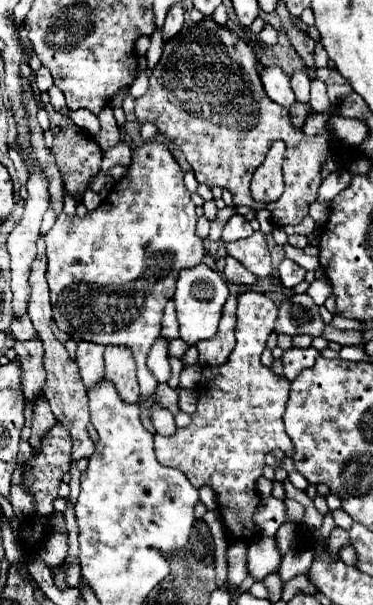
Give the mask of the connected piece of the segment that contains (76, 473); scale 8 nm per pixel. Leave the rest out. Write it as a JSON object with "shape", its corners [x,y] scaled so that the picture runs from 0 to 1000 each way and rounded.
{"shape":[[[204,762],[188,765],[188,818],[182,818],[182,828],[204,831],[204,821],[214,815],[214,775],[204,772]]]}

